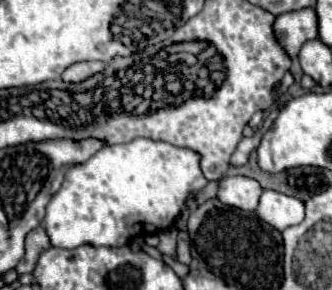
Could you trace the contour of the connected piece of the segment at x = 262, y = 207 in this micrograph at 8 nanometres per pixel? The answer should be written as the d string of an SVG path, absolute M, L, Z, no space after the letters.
M265 190L257 206L257 216L273 228L285 230L305 218L305 206L299 198L289 198L285 194L277 194L275 190Z

